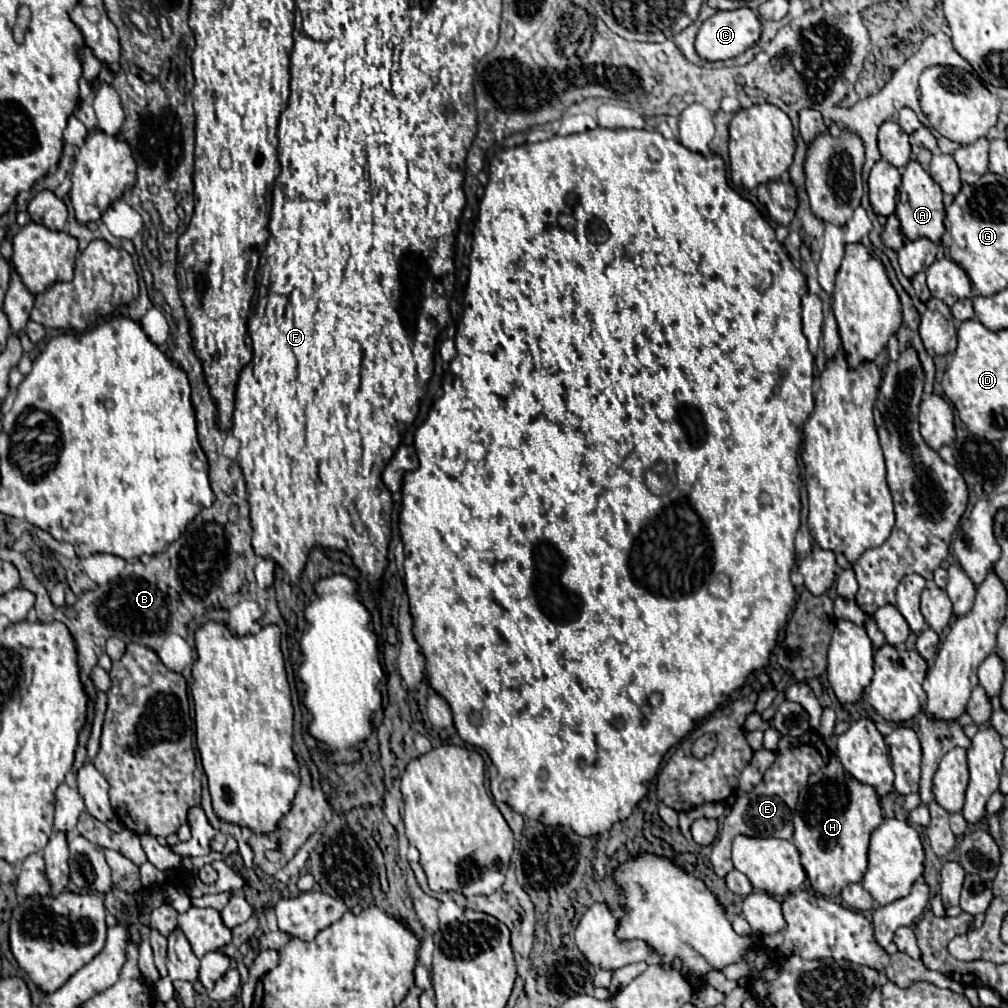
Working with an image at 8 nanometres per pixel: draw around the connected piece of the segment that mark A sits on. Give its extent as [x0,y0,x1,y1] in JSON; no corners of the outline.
[896,161,944,241]

